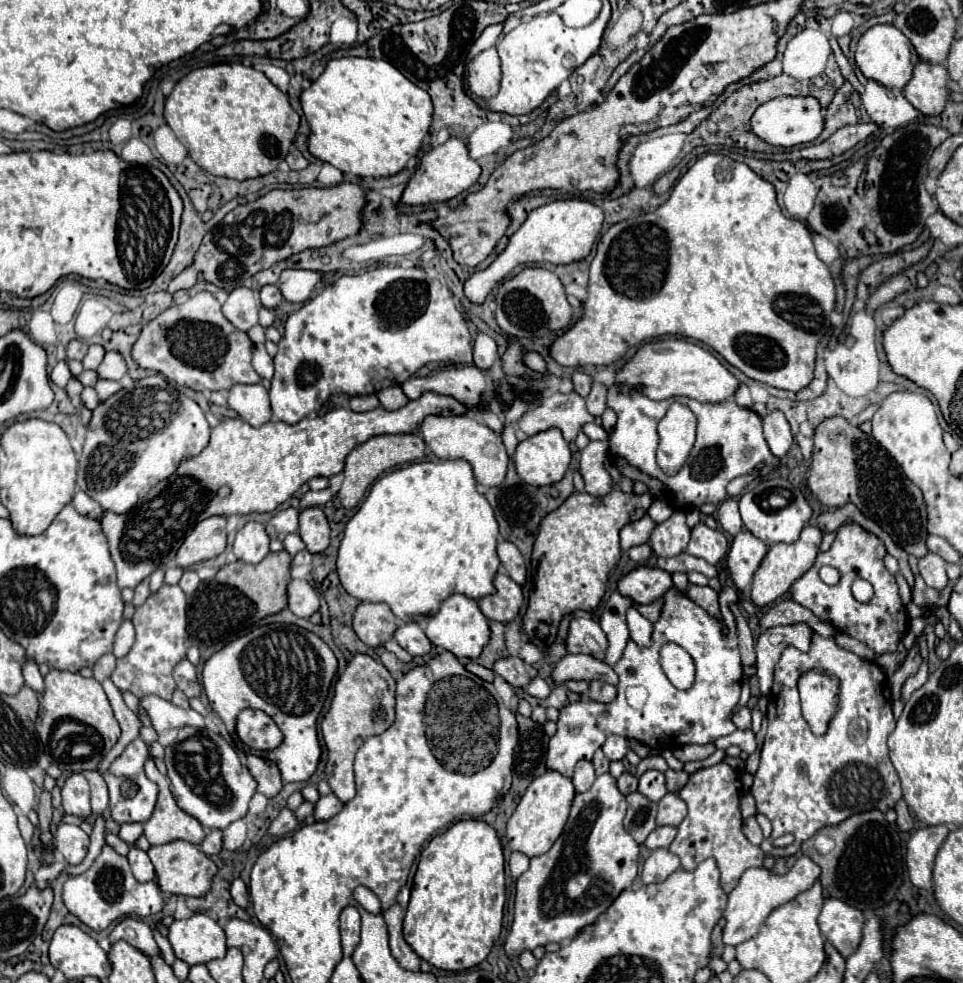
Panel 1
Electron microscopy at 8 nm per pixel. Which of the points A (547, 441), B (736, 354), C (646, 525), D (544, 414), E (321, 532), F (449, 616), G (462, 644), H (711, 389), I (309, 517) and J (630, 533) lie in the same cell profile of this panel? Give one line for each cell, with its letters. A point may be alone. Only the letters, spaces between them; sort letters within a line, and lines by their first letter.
A
B
C J
D
E I
F G
H

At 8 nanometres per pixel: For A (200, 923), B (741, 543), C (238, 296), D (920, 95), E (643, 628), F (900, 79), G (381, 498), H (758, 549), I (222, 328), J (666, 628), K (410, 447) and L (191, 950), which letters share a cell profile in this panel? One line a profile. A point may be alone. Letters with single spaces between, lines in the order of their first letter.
A L
B H
C
D
E
F
G
I
J
K

